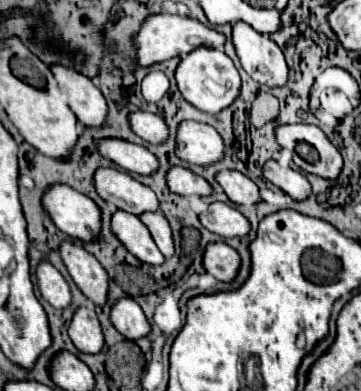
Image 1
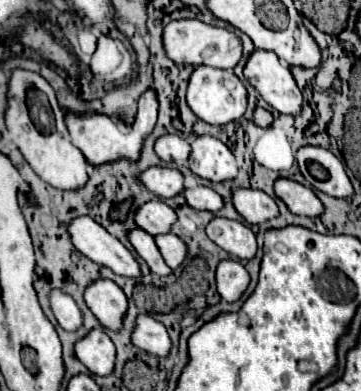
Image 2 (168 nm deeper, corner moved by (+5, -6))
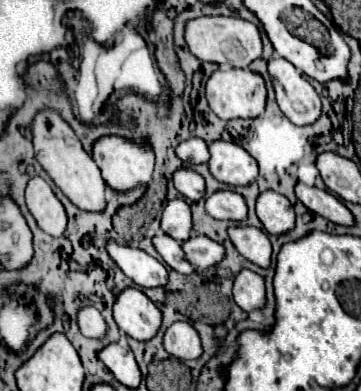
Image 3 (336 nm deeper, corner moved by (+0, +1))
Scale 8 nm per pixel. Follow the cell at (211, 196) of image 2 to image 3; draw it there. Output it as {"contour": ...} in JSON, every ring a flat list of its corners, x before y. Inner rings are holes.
{"contour":[[214,191,210,197,206,197,206,211,214,219,230,219,230,221,242,221,246,219,246,203,244,197,234,191]]}

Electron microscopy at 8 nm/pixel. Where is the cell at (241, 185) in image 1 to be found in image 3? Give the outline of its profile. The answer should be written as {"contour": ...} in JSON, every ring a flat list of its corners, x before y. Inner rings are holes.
{"contour":[[262,191,256,199,256,215,264,229,272,235,282,235,294,227,294,207,290,211,290,201,276,191]]}

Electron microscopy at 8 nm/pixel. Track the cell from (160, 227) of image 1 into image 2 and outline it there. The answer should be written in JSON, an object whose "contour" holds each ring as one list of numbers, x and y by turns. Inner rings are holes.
{"contour":[[161,234,155,236,155,242,161,250,161,256,165,258,169,268,179,268,185,260,187,260,187,244,183,244,183,240,175,234]]}

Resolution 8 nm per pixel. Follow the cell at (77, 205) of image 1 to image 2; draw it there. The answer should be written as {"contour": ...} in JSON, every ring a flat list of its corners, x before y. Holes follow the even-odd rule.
{"contour":[[91,216,75,218,69,224,69,236,79,252,99,266,107,266,117,276,139,278,141,268,135,256]]}

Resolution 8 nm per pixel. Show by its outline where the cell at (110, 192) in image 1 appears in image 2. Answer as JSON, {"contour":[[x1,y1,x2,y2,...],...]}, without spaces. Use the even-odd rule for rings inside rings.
{"contour":[[153,198,151,202,143,204,137,212,133,212,133,216,135,216,137,226,143,228,151,236,171,232,175,224,175,210,159,198]]}

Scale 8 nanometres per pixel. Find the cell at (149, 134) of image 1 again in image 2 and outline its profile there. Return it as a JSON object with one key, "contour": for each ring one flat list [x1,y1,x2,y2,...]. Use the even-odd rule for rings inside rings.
{"contour":[[167,134,155,142,155,152,165,162,185,162,191,154,191,146,185,138]]}

